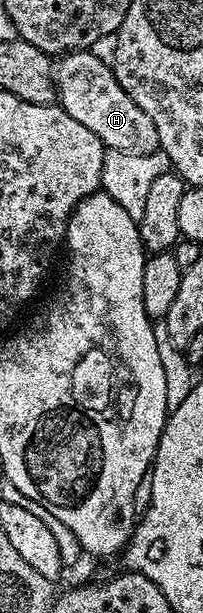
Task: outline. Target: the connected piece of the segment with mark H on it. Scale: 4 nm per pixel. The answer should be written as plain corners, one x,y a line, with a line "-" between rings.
76,51
64,53
58,58
53,69
55,91
58,104
77,123
85,123
97,139
107,149
116,149
137,155
149,155
159,149
157,127
153,127
153,119
129,99
129,95
117,83
115,70
95,54
95,51

